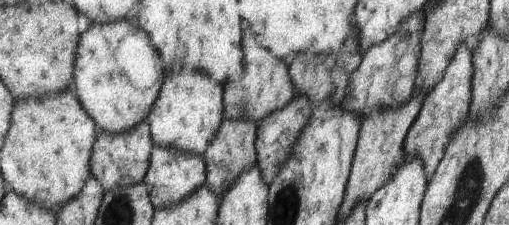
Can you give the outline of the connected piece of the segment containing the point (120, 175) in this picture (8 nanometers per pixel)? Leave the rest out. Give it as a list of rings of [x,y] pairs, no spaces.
[[[148,121],[129,129],[129,133],[99,132],[96,148],[93,149],[92,176],[99,179],[105,193],[143,183],[152,164],[153,146],[152,129]]]

